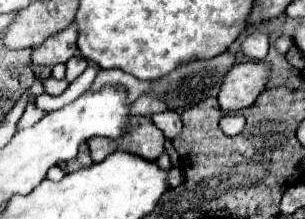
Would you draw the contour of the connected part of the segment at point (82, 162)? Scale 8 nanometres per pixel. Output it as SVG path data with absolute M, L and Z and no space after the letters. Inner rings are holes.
M81 144L79 146L79 154L73 160L69 160L69 172L75 172L79 168L87 168L91 164L93 164L93 160L89 156L89 148L87 148L87 144Z

